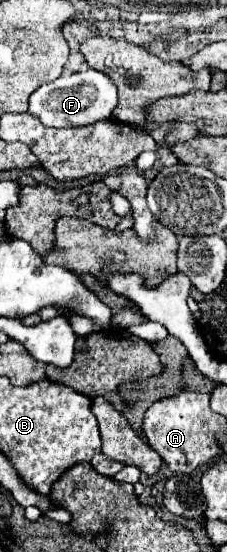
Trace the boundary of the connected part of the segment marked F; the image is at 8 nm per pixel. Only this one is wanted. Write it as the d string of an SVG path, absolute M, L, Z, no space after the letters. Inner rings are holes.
M87 69L79 73L65 71L53 83L41 85L29 97L27 113L31 113L43 125L49 125L49 127L85 127L97 121L111 119L111 113L115 107L117 107L117 85L111 81L109 75L95 69Z

